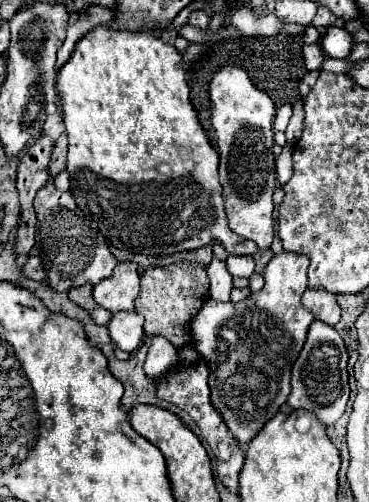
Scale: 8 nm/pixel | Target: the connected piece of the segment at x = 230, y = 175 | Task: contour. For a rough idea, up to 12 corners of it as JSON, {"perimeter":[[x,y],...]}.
{"perimeter":[[241,67],[211,83],[229,227],[273,241],[275,103]]}

